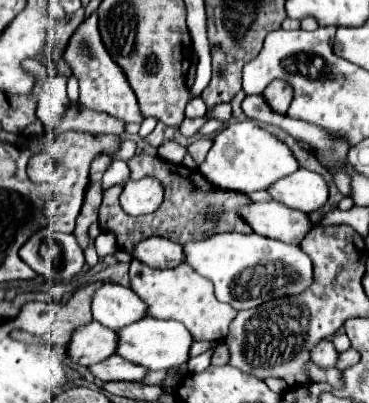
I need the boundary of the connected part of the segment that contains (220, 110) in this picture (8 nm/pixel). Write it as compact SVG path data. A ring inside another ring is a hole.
M220 103L220 105L216 105L216 107L212 107L212 109L206 111L208 119L218 119L218 121L224 121L224 123L228 123L230 115L232 115L232 111L230 111L228 103Z

